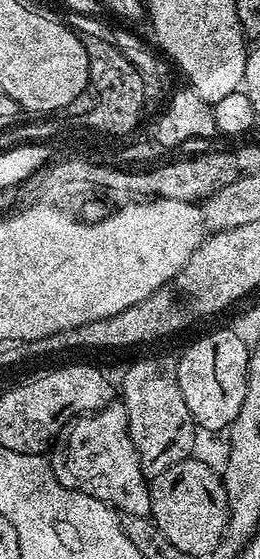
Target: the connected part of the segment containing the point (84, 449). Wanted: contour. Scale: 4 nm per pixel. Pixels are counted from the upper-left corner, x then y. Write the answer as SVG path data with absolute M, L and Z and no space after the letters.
M112 403L95 413L81 413L71 418L50 446L49 460L51 470L65 488L89 495L129 515L150 514L151 486L141 471L122 403Z

